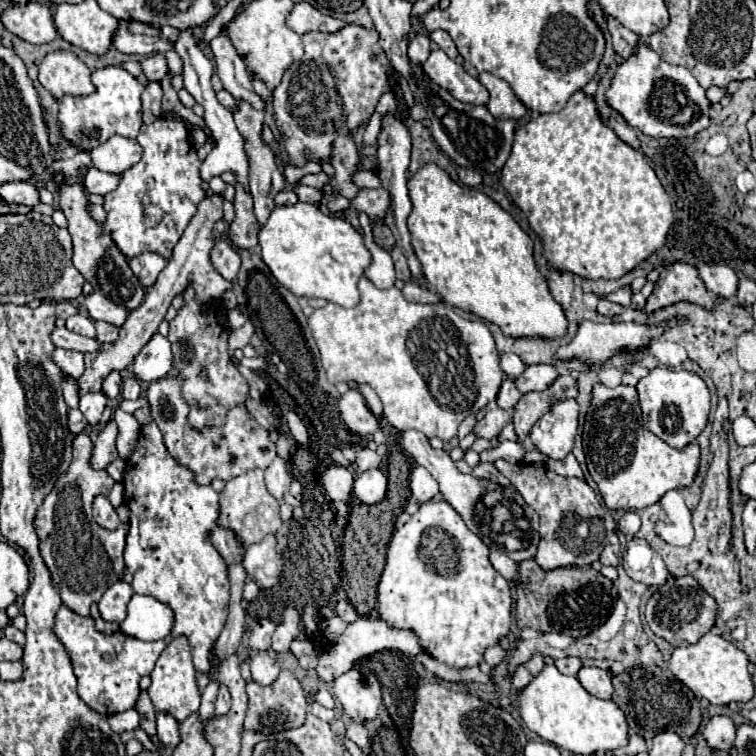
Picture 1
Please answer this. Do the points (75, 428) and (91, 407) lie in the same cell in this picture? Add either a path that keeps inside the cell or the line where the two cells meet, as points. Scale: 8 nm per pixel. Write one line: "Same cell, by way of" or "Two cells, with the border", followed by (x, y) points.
Two cells, with the border (79, 409), (82, 411), (82, 414), (84, 414), (86, 420), (88, 420), (88, 424), (90, 424), (91, 427)

